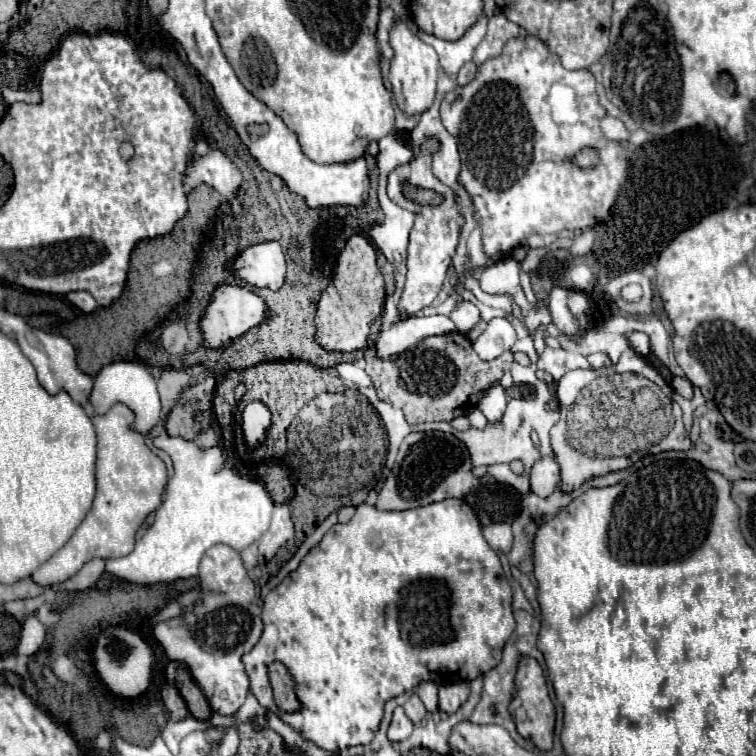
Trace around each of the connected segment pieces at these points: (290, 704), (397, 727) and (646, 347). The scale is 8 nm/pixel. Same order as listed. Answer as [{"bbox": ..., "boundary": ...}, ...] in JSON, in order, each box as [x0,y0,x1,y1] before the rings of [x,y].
[{"bbox":[270,662,300,712],"boundary":[[[272,662],[270,668],[270,684],[274,688],[274,702],[280,710],[284,712],[296,712],[300,710],[300,702],[296,698],[296,688],[294,688],[294,680],[288,672],[288,668],[280,662]]]},{"bbox":[388,708,414,742],"boundary":[[[396,708],[394,718],[390,722],[390,728],[388,728],[388,740],[390,742],[402,742],[412,734],[412,728],[414,728],[414,724],[408,720],[404,708]]]},{"bbox":[628,332,650,356],"boundary":[[[630,332],[628,334],[628,342],[630,342],[630,346],[638,354],[642,354],[642,356],[648,356],[650,354],[650,340],[648,340],[646,334],[642,334],[642,332]]]}]

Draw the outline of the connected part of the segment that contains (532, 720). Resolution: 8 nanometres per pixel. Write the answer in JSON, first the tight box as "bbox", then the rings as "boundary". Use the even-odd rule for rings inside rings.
{"bbox":[508,656,554,752],"boundary":[[[520,656],[514,684],[516,684],[516,692],[514,692],[514,698],[512,698],[510,706],[508,706],[508,710],[510,710],[510,714],[512,714],[512,718],[516,722],[518,734],[522,738],[526,738],[526,740],[532,740],[534,746],[538,750],[542,750],[542,752],[552,750],[554,704],[552,704],[552,700],[548,696],[548,688],[546,688],[546,680],[544,680],[540,664],[530,656]],[[546,724],[548,724],[548,728],[546,728]]]}

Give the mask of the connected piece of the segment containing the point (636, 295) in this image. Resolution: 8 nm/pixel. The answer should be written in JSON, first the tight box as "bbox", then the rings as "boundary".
{"bbox":[620,284,642,302],"boundary":[[[628,284],[620,290],[620,296],[626,302],[638,302],[642,298],[642,288],[640,288],[640,284]]]}

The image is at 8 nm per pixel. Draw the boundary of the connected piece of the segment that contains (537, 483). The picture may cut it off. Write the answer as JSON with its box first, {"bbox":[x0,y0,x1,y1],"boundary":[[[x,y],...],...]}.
{"bbox":[530,456,560,498],"boundary":[[[552,456],[538,460],[530,472],[530,490],[540,498],[548,498],[560,480],[560,466]]]}

